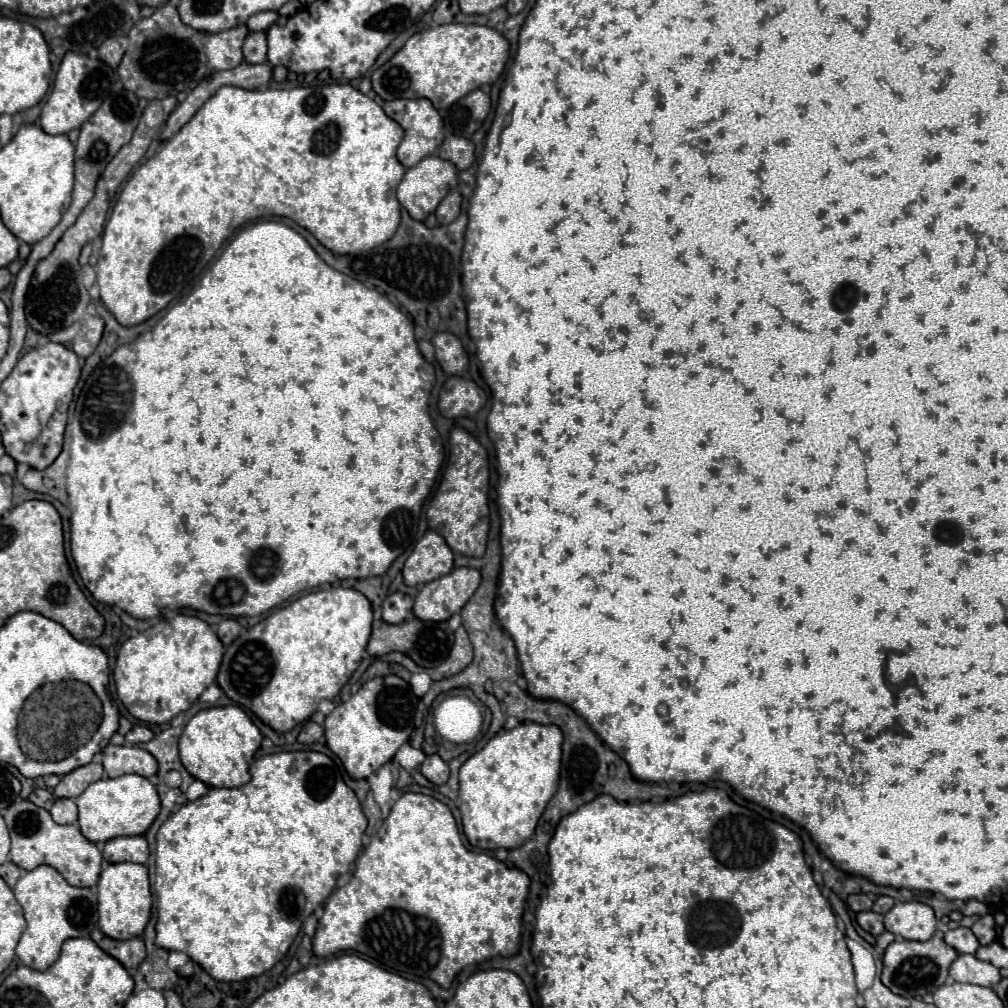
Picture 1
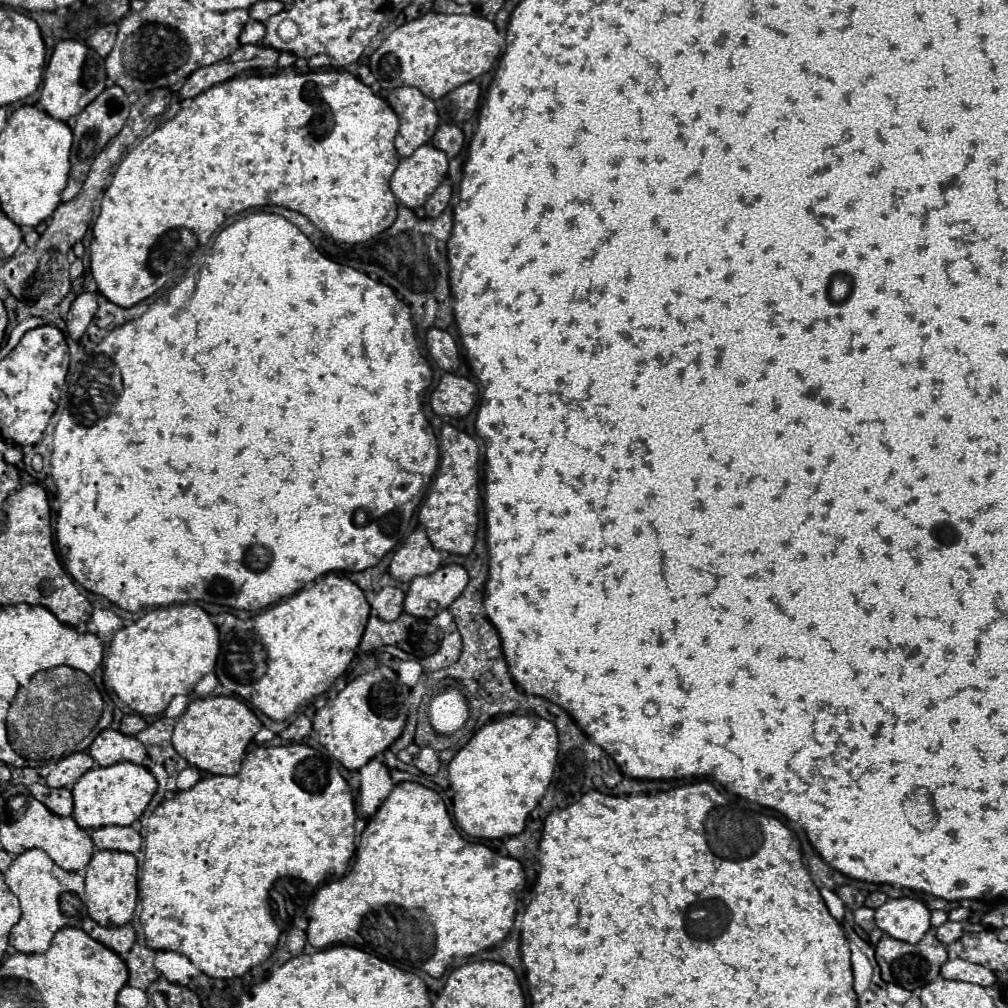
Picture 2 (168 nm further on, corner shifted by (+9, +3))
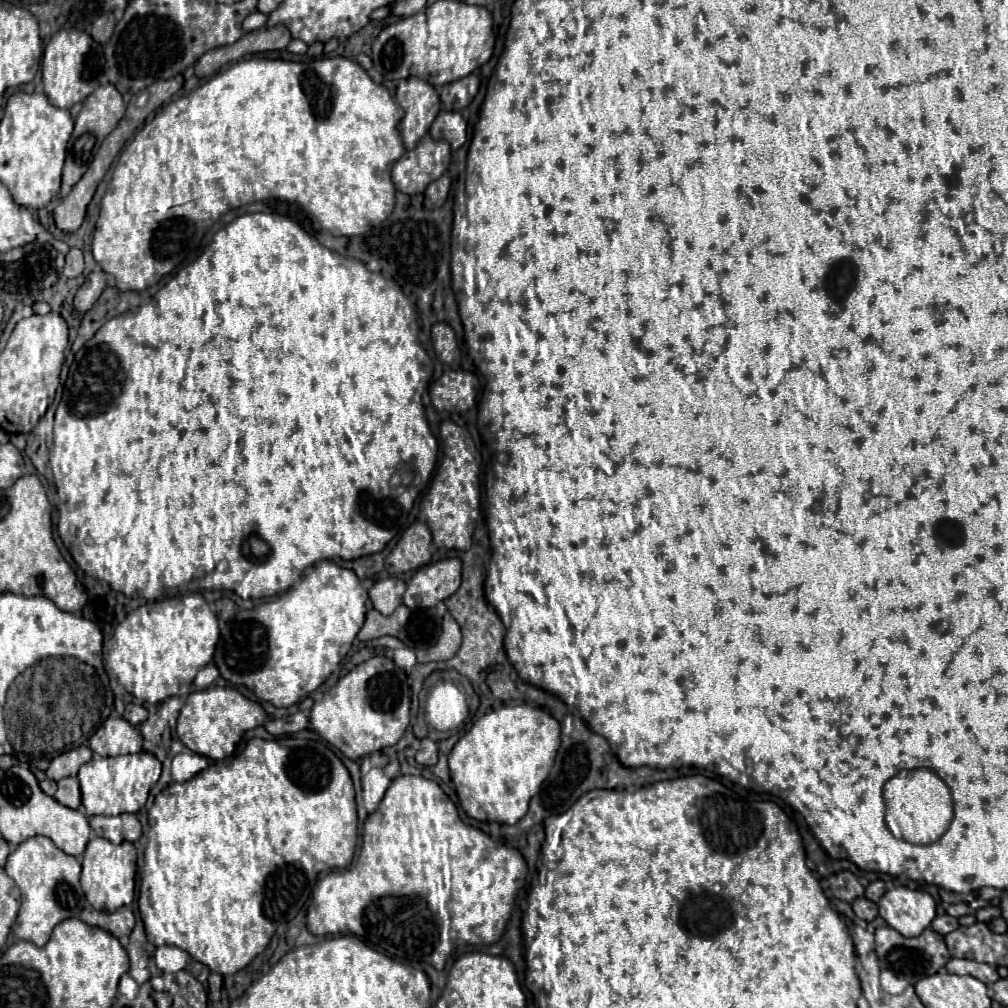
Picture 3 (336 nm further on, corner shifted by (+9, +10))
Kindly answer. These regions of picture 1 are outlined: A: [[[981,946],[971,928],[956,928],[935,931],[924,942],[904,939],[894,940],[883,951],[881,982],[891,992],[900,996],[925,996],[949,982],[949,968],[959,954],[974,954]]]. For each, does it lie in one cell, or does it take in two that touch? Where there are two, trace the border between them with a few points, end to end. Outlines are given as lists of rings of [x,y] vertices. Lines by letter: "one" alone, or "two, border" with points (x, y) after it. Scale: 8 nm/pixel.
A: two, border (944, 930), (943, 939), (959, 953)

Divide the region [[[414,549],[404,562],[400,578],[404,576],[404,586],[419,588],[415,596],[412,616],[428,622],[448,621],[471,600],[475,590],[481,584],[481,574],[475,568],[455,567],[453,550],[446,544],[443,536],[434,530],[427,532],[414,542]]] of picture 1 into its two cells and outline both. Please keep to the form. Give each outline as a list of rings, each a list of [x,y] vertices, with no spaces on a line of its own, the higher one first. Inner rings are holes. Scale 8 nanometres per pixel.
[[[428,529],[414,545],[400,573],[400,578],[404,576],[406,588],[421,588],[427,582],[449,574],[455,567],[453,550],[440,533]]]
[[[453,567],[449,574],[419,588],[412,616],[428,622],[448,621],[471,600],[479,584],[481,574],[475,568]]]

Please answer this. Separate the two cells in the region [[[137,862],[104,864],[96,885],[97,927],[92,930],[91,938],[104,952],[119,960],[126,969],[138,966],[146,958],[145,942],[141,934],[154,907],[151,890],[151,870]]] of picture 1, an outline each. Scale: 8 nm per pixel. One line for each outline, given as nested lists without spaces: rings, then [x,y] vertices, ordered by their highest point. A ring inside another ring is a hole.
[[[137,862],[104,864],[95,890],[97,893],[97,927],[104,932],[105,936],[111,936],[116,940],[141,937],[154,907],[151,870],[148,880],[147,868],[148,866]]]
[[[99,927],[94,928],[91,938],[104,952],[119,960],[126,969],[138,966],[146,958],[145,942],[142,937],[132,937],[130,940],[116,940],[105,936]]]

